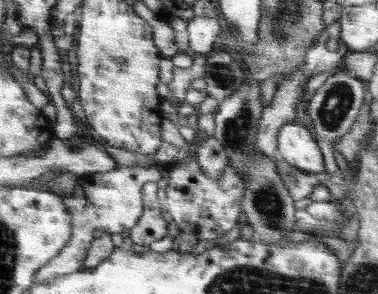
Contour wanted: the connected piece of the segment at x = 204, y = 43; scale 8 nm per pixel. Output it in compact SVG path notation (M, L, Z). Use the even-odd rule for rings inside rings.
M195 16L188 24L190 53L211 53L221 32L217 17Z

